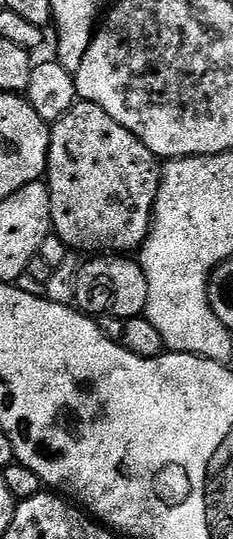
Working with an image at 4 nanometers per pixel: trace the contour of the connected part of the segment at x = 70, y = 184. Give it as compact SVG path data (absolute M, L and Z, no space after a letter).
M76 101L55 122L51 127L50 133L52 139L50 140L50 148L48 149L46 185L50 192L50 214L52 216L52 228L55 237L61 238L68 246L69 251L85 250L88 256L128 256L133 252L139 251L144 241L148 239L148 233L152 230L152 213L156 207L156 197L160 191L161 159L154 157L150 152L150 148L146 148L146 144L142 144L142 140L138 140L138 136L126 132L126 128L122 128L122 124L118 124L118 120L114 120L114 116L109 116L107 112L102 112L102 108L98 108L98 104Z

